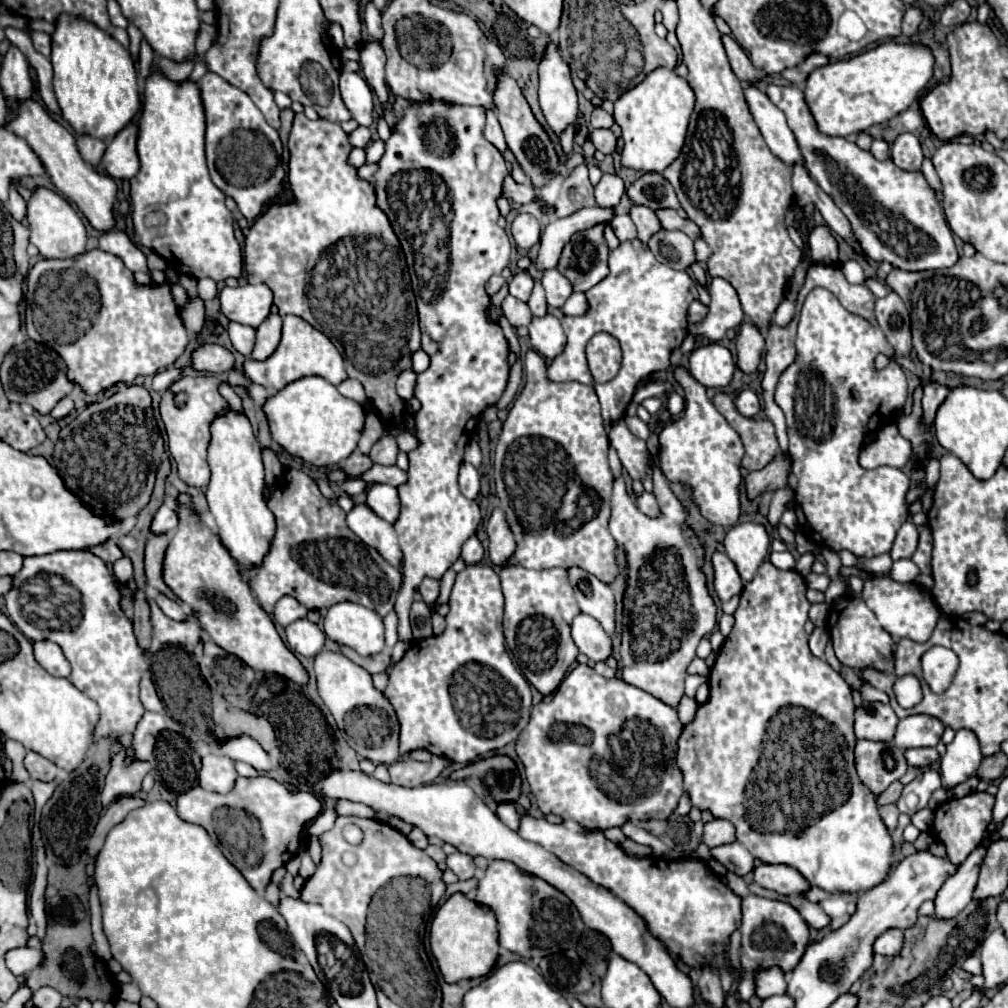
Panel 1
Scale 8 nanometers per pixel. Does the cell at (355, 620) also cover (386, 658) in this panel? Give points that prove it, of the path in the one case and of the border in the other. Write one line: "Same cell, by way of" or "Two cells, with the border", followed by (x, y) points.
Two cells, with the border (340, 647), (350, 647), (358, 655), (363, 656), (375, 655), (388, 649)

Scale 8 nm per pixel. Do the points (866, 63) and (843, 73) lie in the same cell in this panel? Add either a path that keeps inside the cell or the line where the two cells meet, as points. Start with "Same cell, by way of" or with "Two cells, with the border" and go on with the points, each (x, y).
Same cell, by way of (857, 69)

